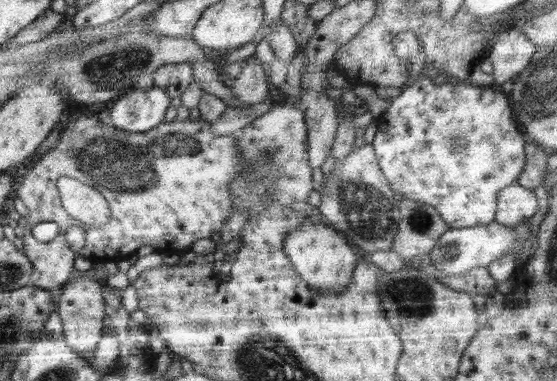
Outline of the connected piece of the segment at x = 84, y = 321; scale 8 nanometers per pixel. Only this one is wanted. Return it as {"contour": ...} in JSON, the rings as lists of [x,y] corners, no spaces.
{"contour":[[[78,277],[70,280],[62,287],[63,291],[56,312],[58,312],[63,326],[64,340],[82,358],[91,358],[107,325],[103,285],[95,279]]]}

